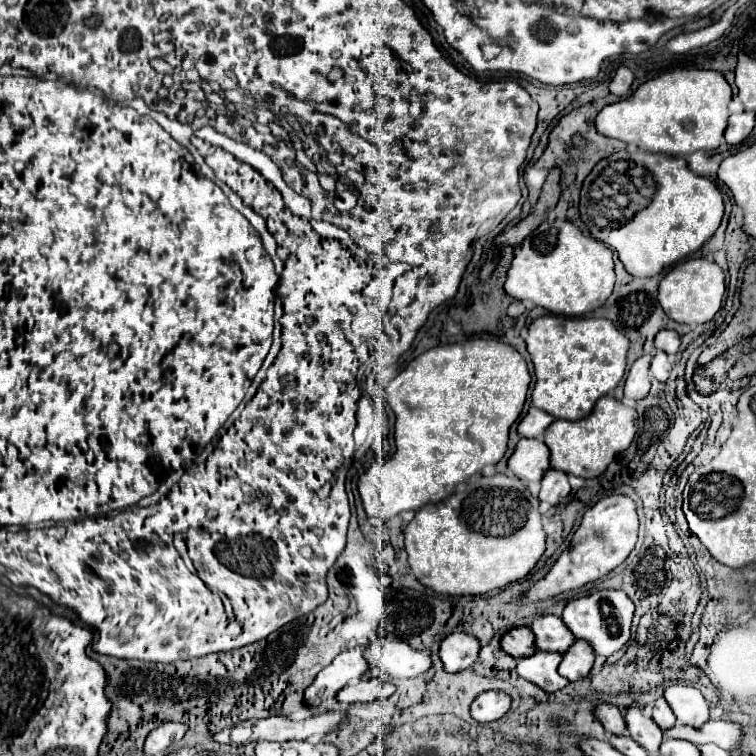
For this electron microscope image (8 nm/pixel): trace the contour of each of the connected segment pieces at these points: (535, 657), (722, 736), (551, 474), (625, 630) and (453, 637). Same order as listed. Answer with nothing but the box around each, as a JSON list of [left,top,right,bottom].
[[517,651,569,693],[665,721,743,749],[539,469,571,505],[563,589,633,655],[439,633,479,673]]

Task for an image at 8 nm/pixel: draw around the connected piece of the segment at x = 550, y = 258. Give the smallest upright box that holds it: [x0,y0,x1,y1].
[505,219,613,317]

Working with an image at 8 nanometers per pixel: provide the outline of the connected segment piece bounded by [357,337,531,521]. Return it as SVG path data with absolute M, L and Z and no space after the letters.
M471 337L471 339L465 339L461 343L453 343L453 345L439 345L439 347L433 347L425 353L421 353L419 357L415 357L395 379L389 381L389 385L385 387L385 395L387 395L387 401L395 413L395 445L397 445L397 451L395 455L383 463L379 469L369 469L365 471L361 477L359 477L359 483L357 483L357 489L359 489L359 495L361 495L361 501L363 501L363 509L367 513L367 517L379 517L381 521L385 519L391 519L395 515L399 515L401 511L417 511L421 509L425 503L429 501L441 501L445 499L453 487L461 481L465 481L467 477L475 475L477 471L481 471L485 465L495 465L507 451L507 437L509 437L509 429L511 425L517 421L521 409L523 409L523 403L525 403L525 397L527 397L527 389L529 389L529 383L531 383L531 375L529 375L529 369L527 369L527 363L523 361L523 357L519 355L519 351L507 343L501 343L499 339L477 339L477 337Z

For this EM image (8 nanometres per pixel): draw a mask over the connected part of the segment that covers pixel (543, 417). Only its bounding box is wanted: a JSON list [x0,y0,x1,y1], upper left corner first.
[517,407,553,439]

